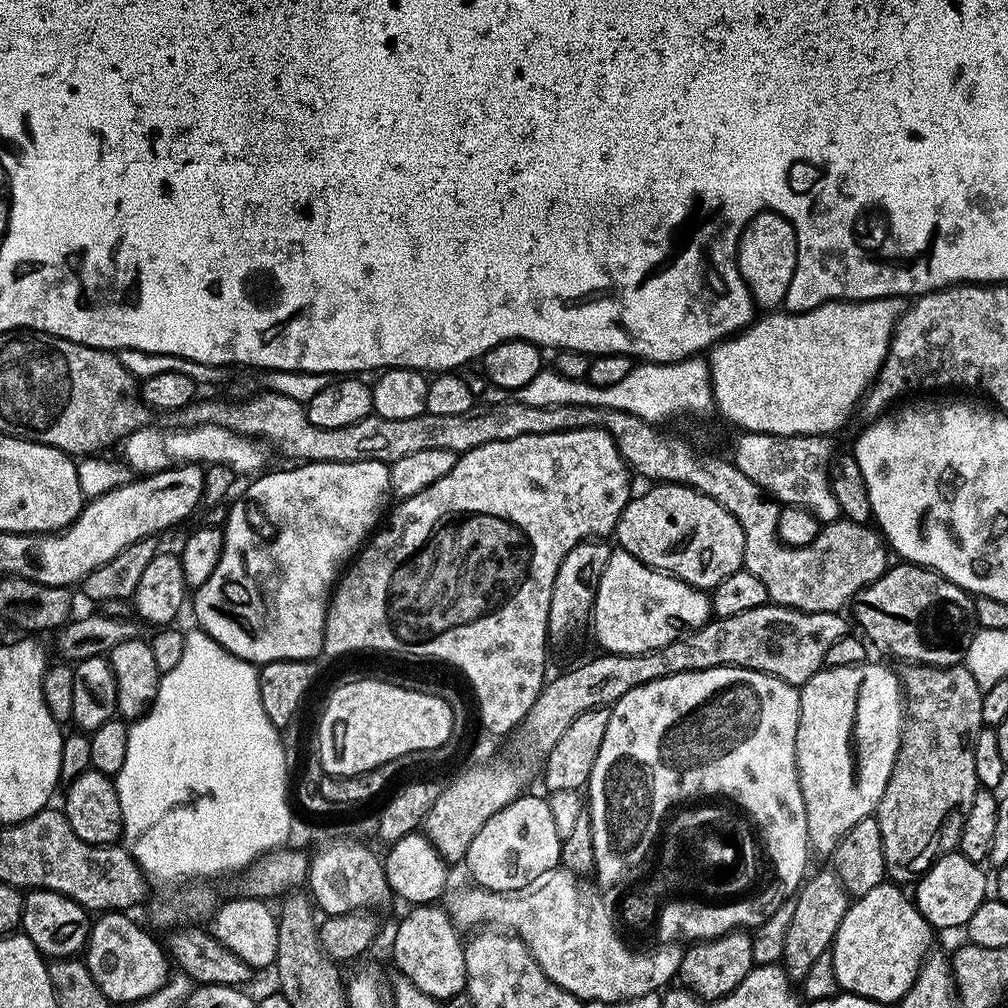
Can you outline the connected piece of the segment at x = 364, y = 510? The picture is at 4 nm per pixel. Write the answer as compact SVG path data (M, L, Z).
M377 460L353 464L304 462L288 467L292 468L257 475L244 497L233 502L228 521L222 524L224 545L218 566L201 588L195 589L191 601L200 623L197 625L205 634L230 654L257 666L279 660L315 661L316 655L323 653L324 623L338 573L377 531L385 515L384 503L390 500L389 465Z

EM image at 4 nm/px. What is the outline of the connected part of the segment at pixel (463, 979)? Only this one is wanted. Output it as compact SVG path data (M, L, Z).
M431 903L421 904L401 918L392 936L392 960L396 963L395 971L408 978L418 990L436 1001L446 1002L467 989L468 975L461 933L447 911L436 907Z

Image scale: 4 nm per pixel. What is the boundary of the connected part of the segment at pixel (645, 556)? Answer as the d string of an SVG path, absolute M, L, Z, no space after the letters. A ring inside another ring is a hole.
M656 482L649 488L652 489L641 496L633 495L622 510L614 533L614 539L617 540L615 543L619 547L634 554L634 558L638 558L646 566L667 572L701 590L716 588L718 582L744 568L746 538L742 534L742 526L738 526L738 518L734 518L734 514L730 514L726 506L687 484Z

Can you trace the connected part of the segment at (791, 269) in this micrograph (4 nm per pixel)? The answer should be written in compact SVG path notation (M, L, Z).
M756 208L756 212L744 216L744 224L736 228L732 265L736 268L736 280L741 280L744 292L748 292L750 308L754 312L777 309L787 299L796 280L796 272L800 272L805 259L800 232L796 232L792 216L784 216L780 208Z

